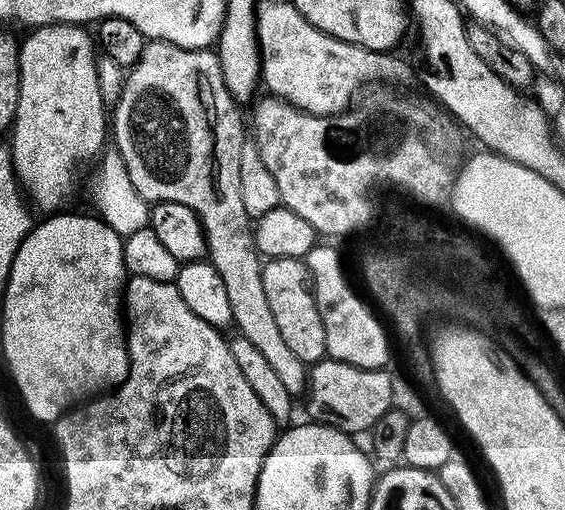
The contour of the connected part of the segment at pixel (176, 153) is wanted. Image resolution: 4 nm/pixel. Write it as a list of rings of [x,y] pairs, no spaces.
[[[149,41],[143,47],[141,58],[124,74],[120,87],[121,93],[118,94],[111,105],[111,141],[112,144],[113,141],[117,144],[114,145],[115,151],[123,159],[127,175],[131,179],[135,191],[144,201],[150,203],[159,201],[183,203],[183,207],[191,207],[191,211],[195,211],[195,215],[200,219],[201,226],[205,232],[207,260],[213,264],[215,271],[219,271],[219,279],[223,279],[223,287],[227,287],[227,299],[231,303],[231,315],[233,316],[233,325],[236,332],[242,337],[251,339],[251,344],[267,358],[268,365],[277,372],[278,378],[285,384],[287,391],[291,391],[291,395],[295,399],[300,398],[306,392],[309,384],[307,365],[306,362],[299,359],[299,355],[295,355],[295,351],[291,351],[291,347],[287,347],[287,343],[271,315],[271,303],[267,303],[267,291],[263,291],[263,275],[261,274],[263,258],[257,251],[256,243],[253,242],[251,216],[247,208],[243,207],[243,198],[240,194],[239,161],[240,152],[243,151],[244,143],[247,140],[247,125],[246,122],[245,125],[241,122],[241,113],[237,110],[239,108],[238,102],[234,100],[234,97],[230,95],[227,87],[224,85],[223,75],[220,71],[220,59],[217,57],[216,52],[212,48],[184,49],[183,47],[175,47],[166,41]]]

